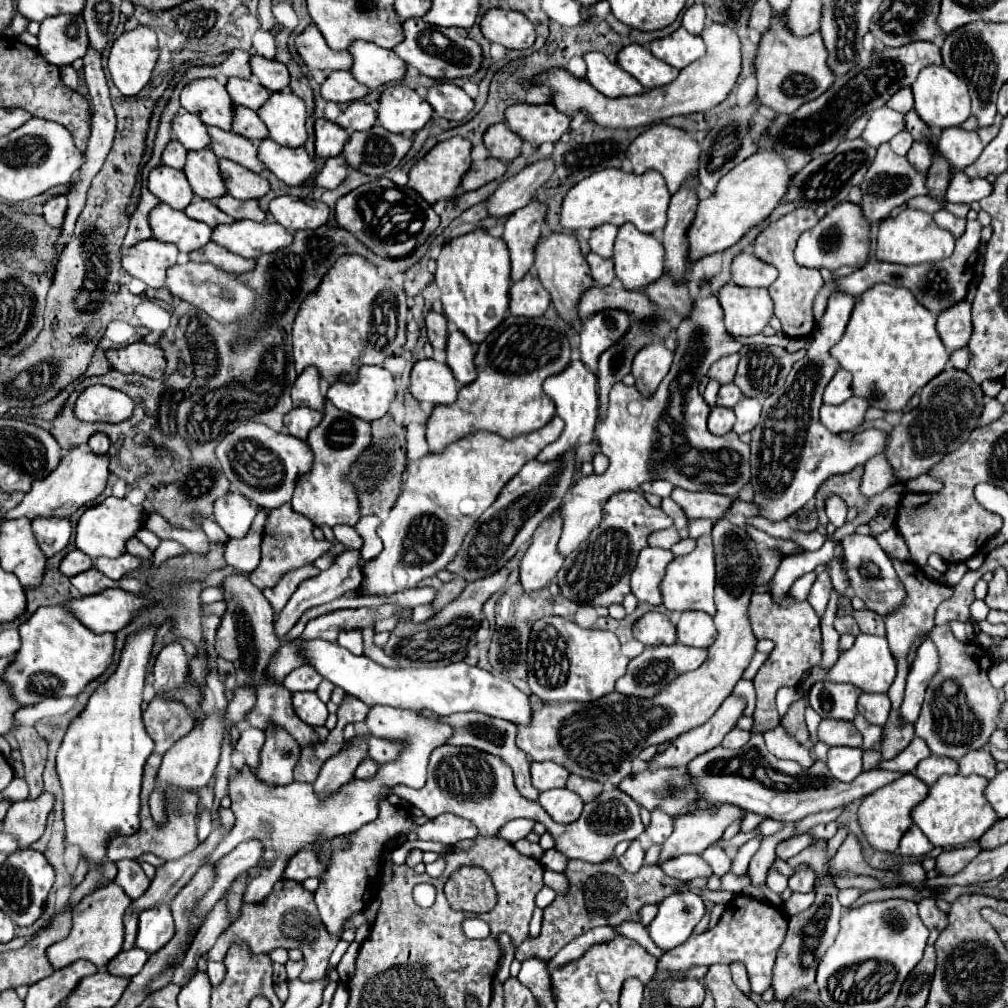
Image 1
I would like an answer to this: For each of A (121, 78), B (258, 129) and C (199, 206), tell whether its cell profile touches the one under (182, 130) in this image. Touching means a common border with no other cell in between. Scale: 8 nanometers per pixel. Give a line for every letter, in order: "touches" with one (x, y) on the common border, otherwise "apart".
A: apart
B: apart
C: apart

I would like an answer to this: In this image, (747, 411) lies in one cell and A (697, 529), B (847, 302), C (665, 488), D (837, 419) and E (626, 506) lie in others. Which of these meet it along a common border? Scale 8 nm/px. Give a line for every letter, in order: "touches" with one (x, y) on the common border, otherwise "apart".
A: apart
B: touches (759, 418)
C: apart
D: apart
E: apart

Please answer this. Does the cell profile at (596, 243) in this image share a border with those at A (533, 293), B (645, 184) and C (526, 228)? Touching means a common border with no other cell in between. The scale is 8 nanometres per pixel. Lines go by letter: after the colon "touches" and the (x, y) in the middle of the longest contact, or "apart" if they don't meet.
A: apart
B: touches (605, 223)
C: apart

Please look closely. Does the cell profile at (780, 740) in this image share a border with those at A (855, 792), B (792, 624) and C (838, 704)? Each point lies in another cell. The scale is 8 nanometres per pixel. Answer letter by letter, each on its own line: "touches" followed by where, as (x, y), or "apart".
A: touches (784, 759)
B: touches (772, 728)
C: apart

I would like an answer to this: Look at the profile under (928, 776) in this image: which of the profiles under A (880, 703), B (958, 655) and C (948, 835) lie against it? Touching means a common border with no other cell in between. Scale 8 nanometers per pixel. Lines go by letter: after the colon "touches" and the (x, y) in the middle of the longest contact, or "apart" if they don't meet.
A: apart
B: touches (945, 756)
C: touches (942, 775)

